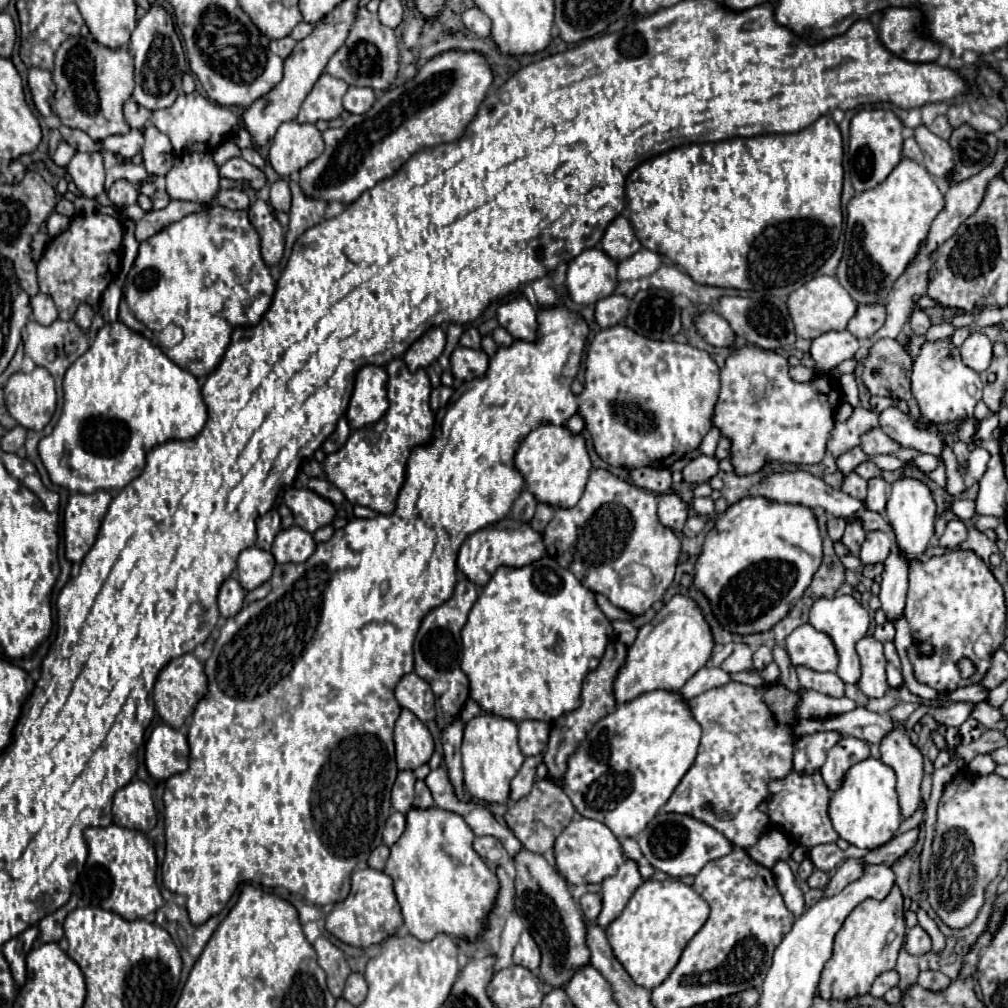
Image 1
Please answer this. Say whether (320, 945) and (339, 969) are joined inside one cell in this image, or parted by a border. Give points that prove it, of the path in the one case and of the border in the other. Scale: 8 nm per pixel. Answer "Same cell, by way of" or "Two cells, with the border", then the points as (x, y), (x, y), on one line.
Same cell, by way of (322, 954)

